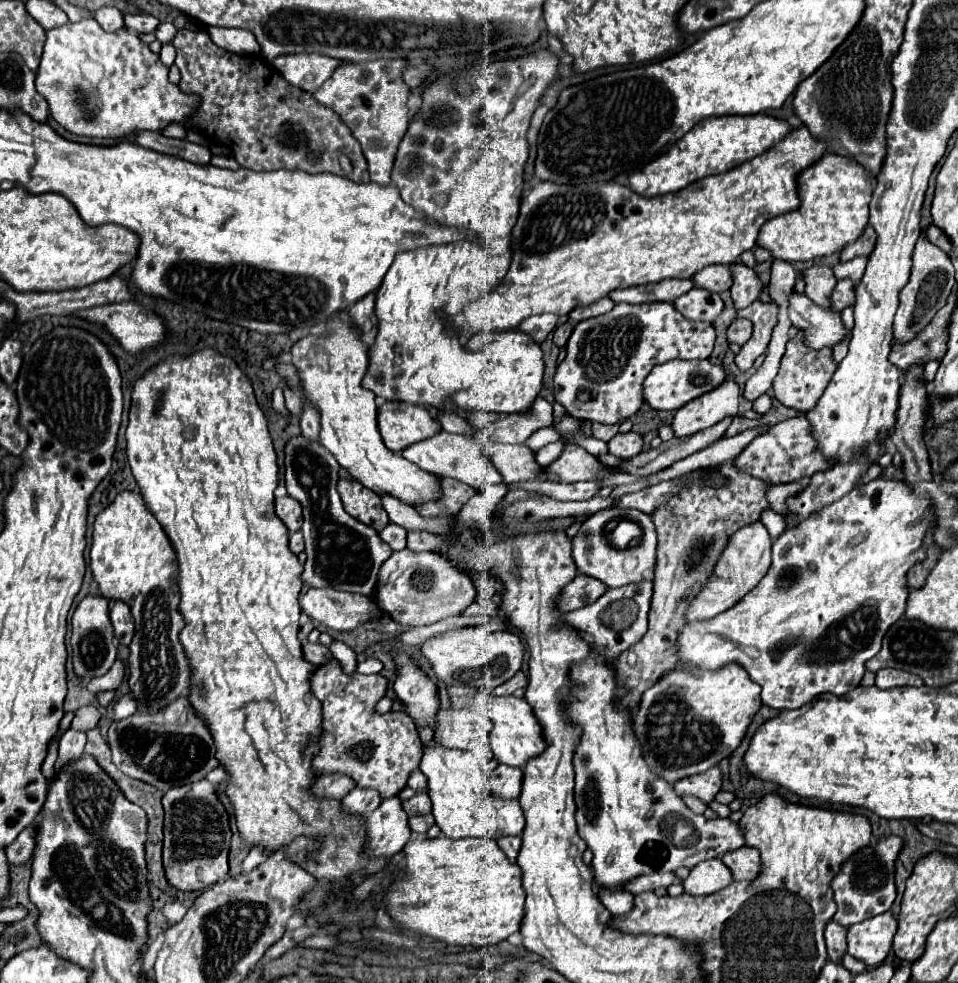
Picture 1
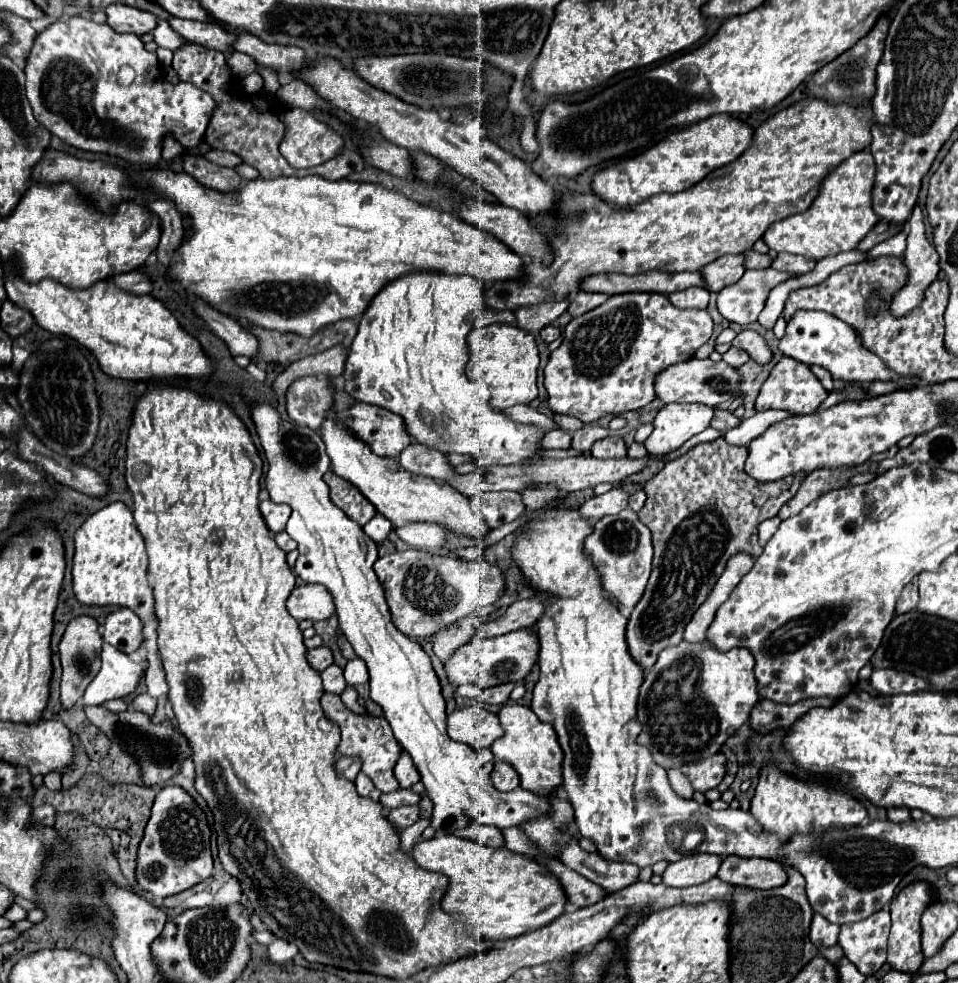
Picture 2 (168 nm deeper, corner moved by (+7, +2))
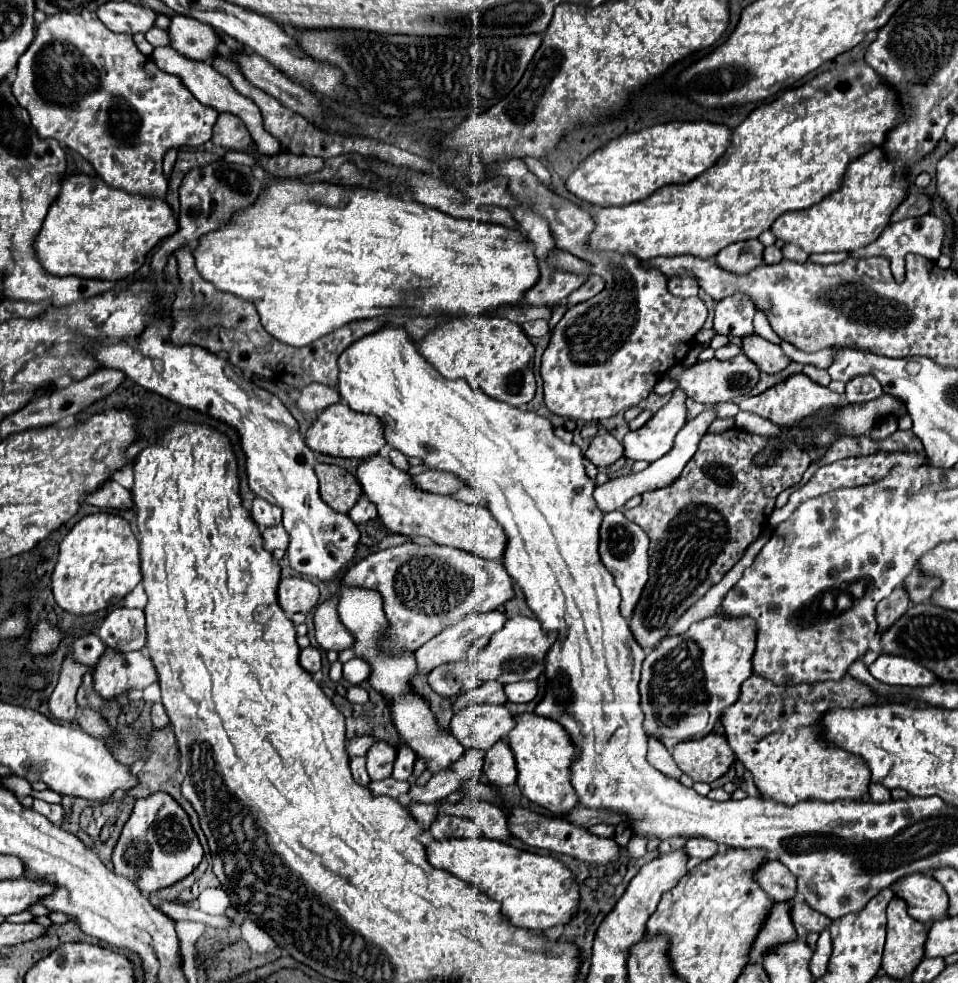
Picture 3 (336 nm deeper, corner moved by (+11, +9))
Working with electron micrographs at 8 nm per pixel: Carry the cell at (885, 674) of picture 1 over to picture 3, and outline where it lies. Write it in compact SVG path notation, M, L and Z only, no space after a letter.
M881 654L871 666L869 672L883 684L897 684L897 686L931 686L937 676L927 670L925 666L901 658L901 656L889 656Z

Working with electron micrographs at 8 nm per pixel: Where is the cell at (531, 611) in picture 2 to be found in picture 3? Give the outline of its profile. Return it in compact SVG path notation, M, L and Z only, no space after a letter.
M493 610L493 612L487 612L487 614L469 614L465 616L461 622L445 628L443 632L439 632L435 638L431 638L429 642L425 642L421 648L417 648L415 652L415 658L419 662L419 674L421 672L431 672L433 668L445 664L445 662L457 662L457 660L463 660L465 656L465 650L469 646L475 646L477 650L481 650L485 644L489 644L489 638L501 630L507 622L507 616L501 612L501 610Z

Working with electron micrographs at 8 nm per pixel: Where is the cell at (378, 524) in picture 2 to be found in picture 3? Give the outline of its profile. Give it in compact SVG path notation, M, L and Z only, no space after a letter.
M365 494L361 496L361 500L353 506L353 510L349 512L349 518L355 522L355 524L363 524L363 522L369 522L369 520L375 520L377 518L377 508L373 502L369 502L365 498Z

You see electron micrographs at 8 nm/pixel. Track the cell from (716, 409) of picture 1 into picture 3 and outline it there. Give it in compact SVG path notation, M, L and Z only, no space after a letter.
M675 390L671 400L653 414L653 418L639 430L629 432L623 438L625 456L631 460L647 460L655 462L669 448L673 448L675 436L687 422L687 406L685 406L683 390Z

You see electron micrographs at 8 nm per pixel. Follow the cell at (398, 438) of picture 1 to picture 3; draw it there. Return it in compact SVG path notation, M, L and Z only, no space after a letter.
M337 402L329 408L325 408L315 424L307 432L307 444L315 452L331 454L331 456L343 456L343 458L369 458L375 456L387 442L385 434L381 434L381 424L373 414L357 414L355 410L349 410L345 402Z

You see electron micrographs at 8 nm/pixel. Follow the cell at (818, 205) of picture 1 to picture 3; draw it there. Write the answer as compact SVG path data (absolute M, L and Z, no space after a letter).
M873 148L867 154L855 158L845 172L843 184L837 192L823 198L819 204L813 204L811 208L803 212L785 212L781 214L773 226L771 232L775 238L783 242L793 242L801 246L805 252L851 252L857 248L867 246L869 242L877 240L879 234L889 224L889 216L893 210L903 202L907 194L907 180L905 174L897 170L883 168L895 168L883 154L881 148Z

